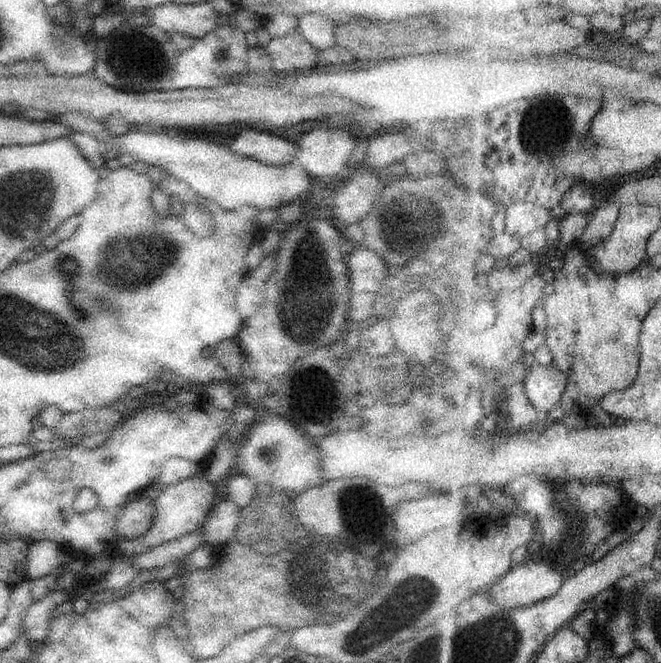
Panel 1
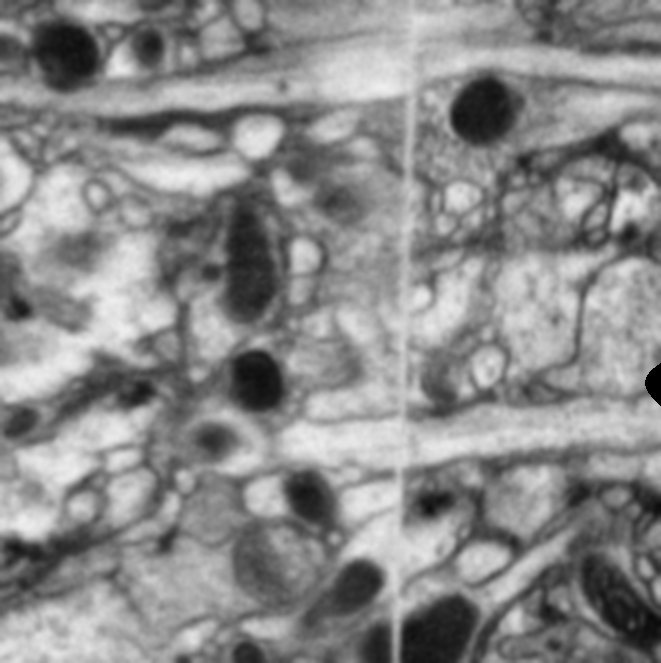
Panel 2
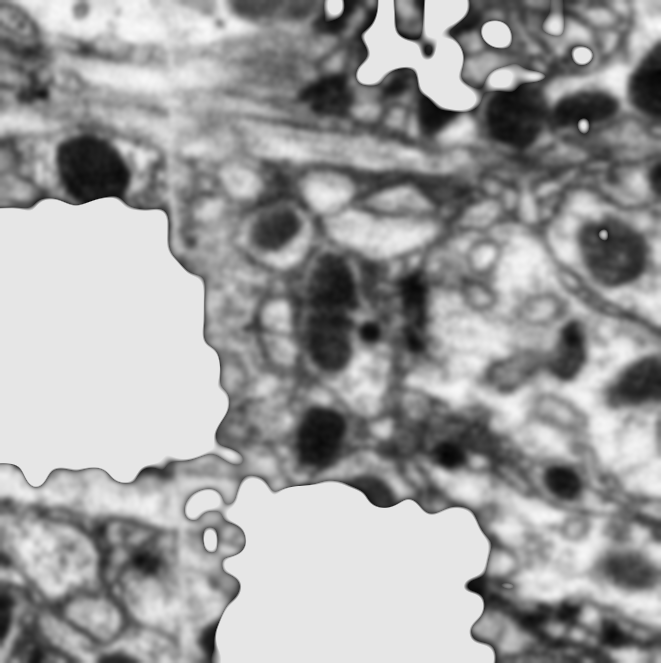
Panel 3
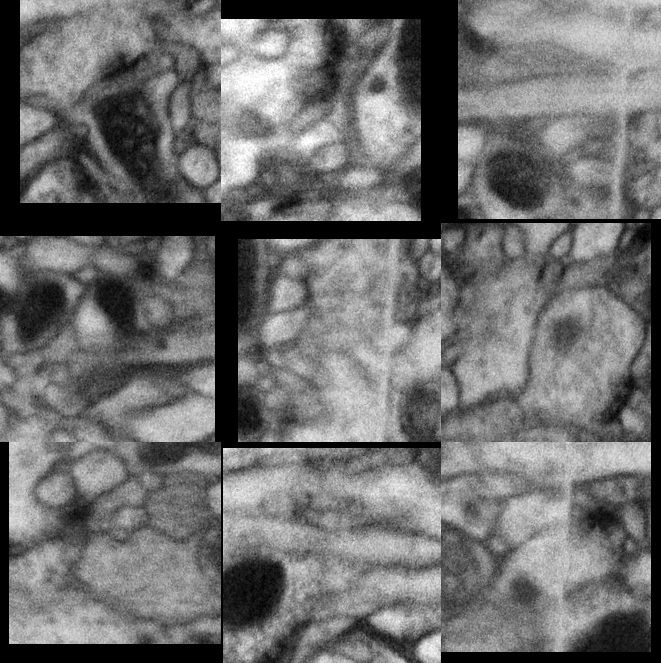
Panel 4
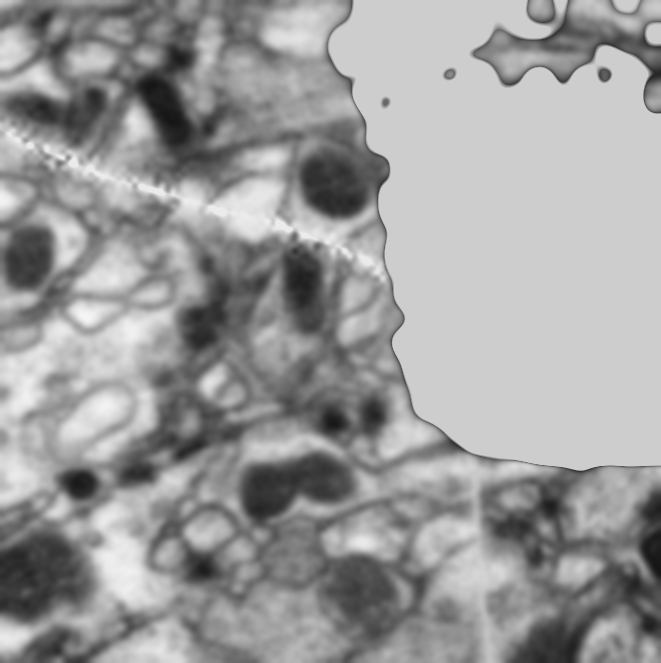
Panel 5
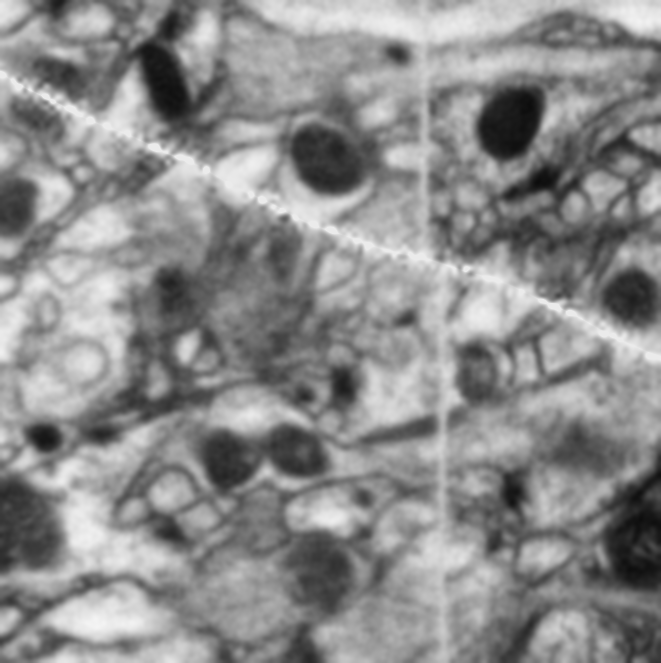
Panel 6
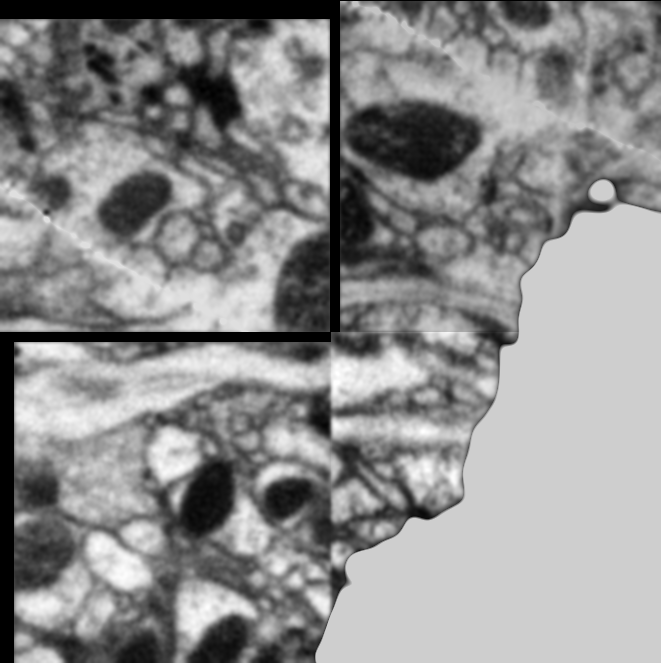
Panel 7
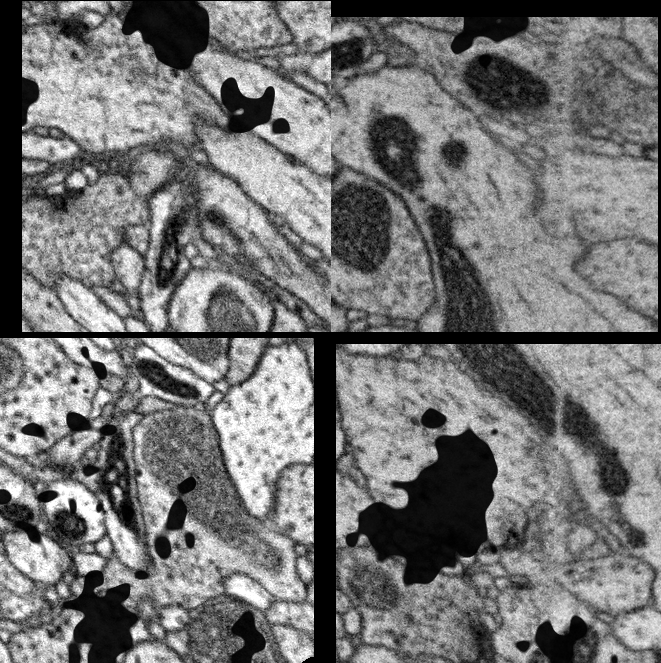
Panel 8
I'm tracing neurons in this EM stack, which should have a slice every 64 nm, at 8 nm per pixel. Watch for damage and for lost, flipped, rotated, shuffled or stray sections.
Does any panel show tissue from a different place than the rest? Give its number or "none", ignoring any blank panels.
8

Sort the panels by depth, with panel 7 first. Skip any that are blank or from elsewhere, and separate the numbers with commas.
7, 6, 5, 4, 3, 2, 1

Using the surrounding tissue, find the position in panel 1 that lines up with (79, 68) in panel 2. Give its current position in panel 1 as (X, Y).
(148, 77)

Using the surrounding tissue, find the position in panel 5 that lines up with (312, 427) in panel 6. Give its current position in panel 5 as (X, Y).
(343, 453)

